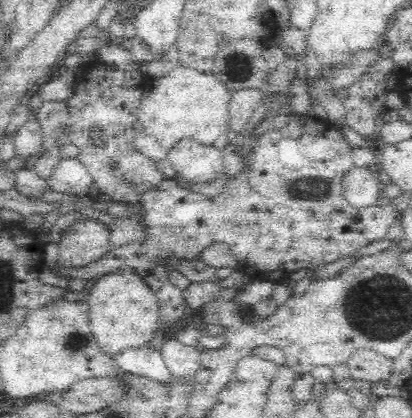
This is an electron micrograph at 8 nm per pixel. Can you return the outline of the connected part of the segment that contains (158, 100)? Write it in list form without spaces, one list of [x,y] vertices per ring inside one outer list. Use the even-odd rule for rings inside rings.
[[[177,68],[169,76],[153,82],[151,88],[144,92],[138,107],[138,121],[163,150],[173,150],[181,140],[192,140],[211,146],[221,134],[228,131],[229,98],[231,98],[229,90],[215,76]]]

